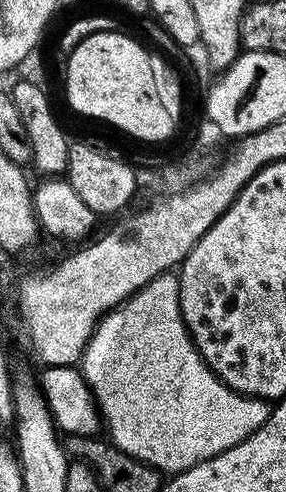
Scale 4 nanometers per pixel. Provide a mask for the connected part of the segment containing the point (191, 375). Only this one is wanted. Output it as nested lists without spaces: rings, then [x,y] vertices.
[[[174,274],[156,277],[103,316],[81,358],[80,371],[98,403],[105,431],[110,431],[109,443],[163,474],[183,472],[224,450],[232,450],[232,446],[256,434],[270,417],[267,401],[233,392],[206,365],[182,321],[178,277]]]

